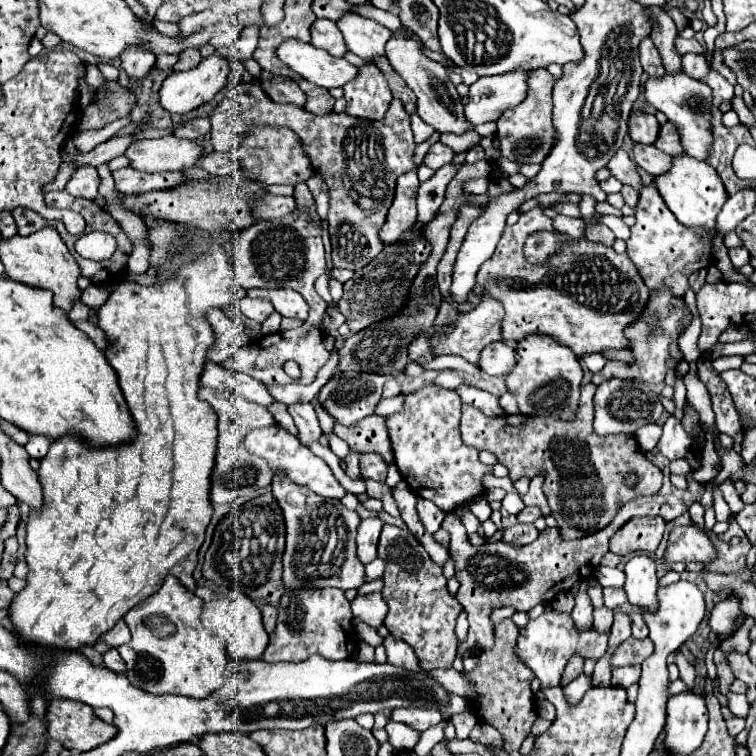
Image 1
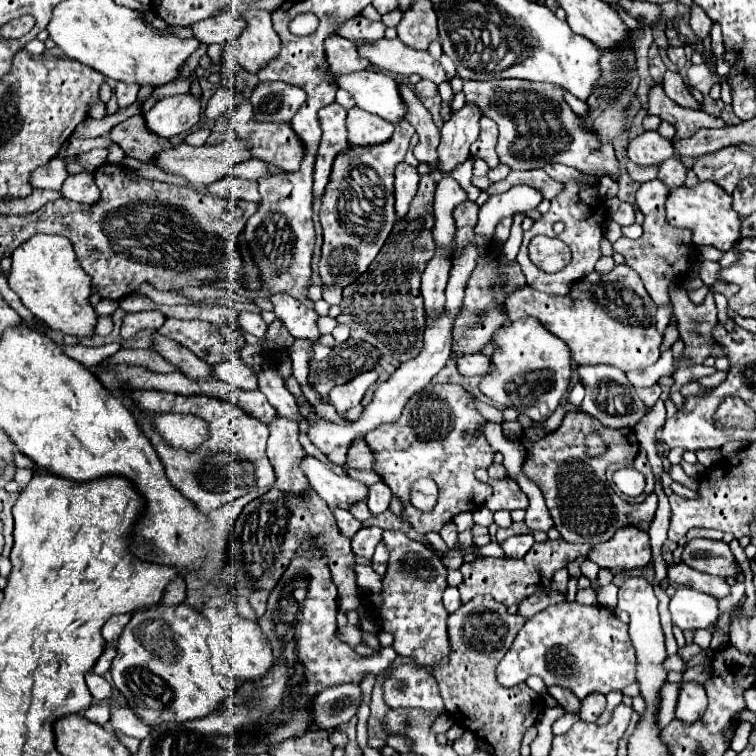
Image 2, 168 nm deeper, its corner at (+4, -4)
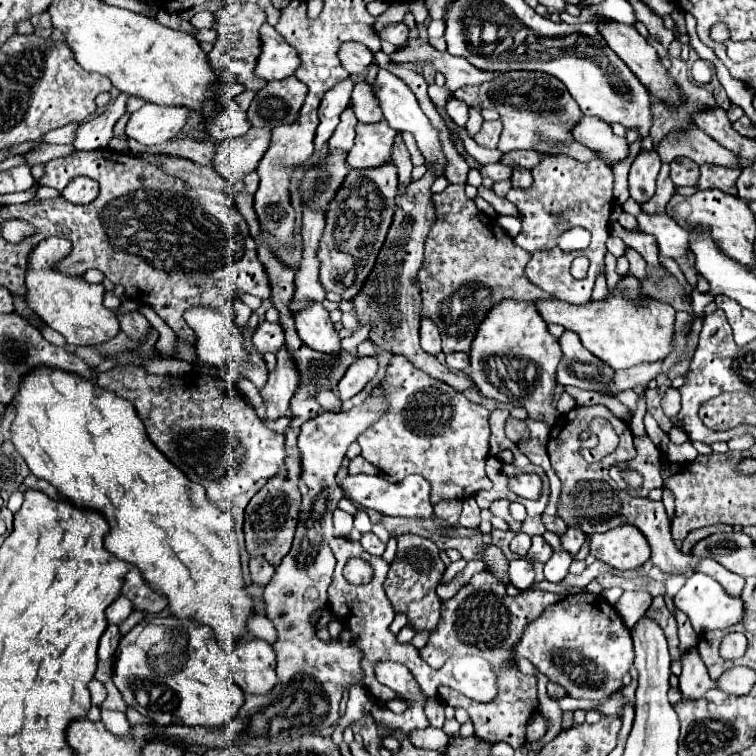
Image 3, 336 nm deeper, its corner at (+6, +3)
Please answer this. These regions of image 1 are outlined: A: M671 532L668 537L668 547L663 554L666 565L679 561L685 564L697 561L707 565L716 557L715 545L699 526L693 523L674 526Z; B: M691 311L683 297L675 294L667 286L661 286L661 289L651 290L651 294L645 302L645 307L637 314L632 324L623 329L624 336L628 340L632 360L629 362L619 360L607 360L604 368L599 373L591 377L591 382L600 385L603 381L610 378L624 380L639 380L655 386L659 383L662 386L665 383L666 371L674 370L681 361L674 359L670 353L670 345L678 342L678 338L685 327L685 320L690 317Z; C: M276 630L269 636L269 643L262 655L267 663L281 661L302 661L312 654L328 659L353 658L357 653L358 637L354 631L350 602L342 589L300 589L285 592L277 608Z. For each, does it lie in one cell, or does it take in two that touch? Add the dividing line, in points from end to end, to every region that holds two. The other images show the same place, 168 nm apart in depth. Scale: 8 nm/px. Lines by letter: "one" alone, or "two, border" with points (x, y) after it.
A: one
B: one
C: one

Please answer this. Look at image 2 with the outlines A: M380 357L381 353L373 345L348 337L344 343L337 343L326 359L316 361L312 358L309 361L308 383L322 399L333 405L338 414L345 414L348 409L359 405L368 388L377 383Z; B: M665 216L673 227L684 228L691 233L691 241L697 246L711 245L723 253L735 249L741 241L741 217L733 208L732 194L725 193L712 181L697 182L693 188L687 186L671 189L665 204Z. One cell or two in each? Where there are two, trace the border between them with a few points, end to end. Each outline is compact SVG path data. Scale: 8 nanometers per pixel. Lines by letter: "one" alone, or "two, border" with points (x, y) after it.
A: two, border (377, 368), (365, 370), (346, 382), (337, 384), (330, 391), (327, 398)
B: one

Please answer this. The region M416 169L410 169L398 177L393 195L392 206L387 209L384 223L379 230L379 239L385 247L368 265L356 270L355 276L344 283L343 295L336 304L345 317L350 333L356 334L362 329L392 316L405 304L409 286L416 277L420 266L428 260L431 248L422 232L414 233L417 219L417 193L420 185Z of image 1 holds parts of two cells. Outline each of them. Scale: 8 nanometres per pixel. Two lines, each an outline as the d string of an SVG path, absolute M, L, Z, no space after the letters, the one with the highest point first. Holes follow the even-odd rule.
M410 169L406 174L398 177L397 185L393 195L392 206L387 209L387 215L384 223L379 230L379 239L381 244L392 245L398 243L400 239L404 238L407 231L413 231L417 219L417 193L420 185L416 169Z
M407 231L403 239L392 245L385 245L375 259L344 283L343 295L336 304L345 317L350 333L356 334L362 329L392 316L405 304L409 286L416 277L420 266L428 260L431 248L422 232Z

